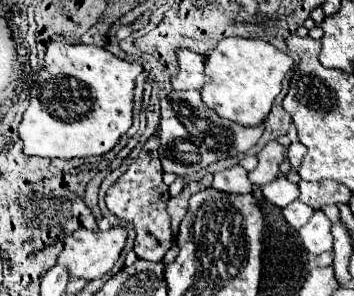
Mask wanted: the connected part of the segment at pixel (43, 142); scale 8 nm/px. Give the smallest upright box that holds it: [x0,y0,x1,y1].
[18,42,142,158]

